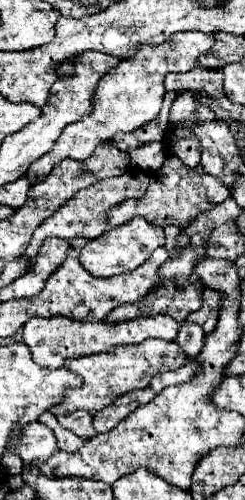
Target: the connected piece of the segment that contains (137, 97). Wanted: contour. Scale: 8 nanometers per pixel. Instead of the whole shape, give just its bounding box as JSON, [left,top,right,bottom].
[26,32,214,184]

